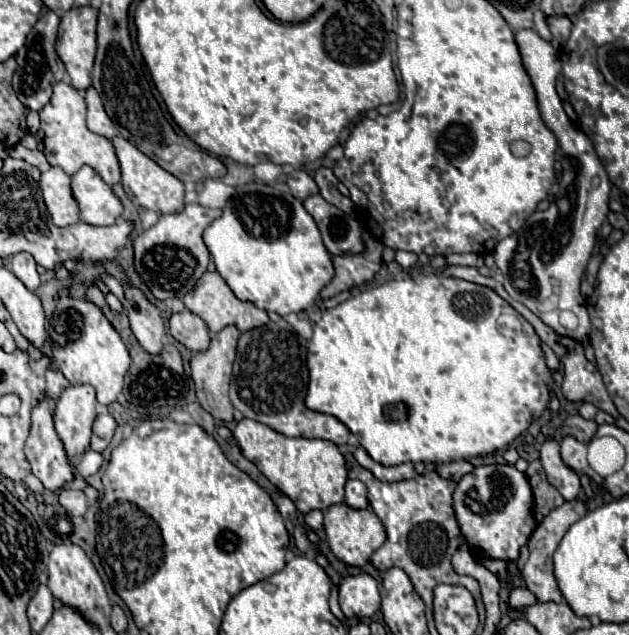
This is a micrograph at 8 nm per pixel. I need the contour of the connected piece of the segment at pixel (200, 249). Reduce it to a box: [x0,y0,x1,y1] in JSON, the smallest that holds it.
[133,203,219,299]

